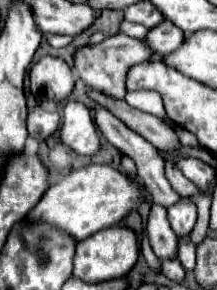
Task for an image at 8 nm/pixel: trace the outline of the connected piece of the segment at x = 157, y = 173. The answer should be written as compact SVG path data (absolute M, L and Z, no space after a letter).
M96 104L96 108L94 108L94 120L96 120L96 126L100 128L100 132L104 134L104 138L110 144L114 144L116 148L120 148L126 156L130 156L136 162L136 166L138 166L138 178L144 182L146 192L148 192L148 196L150 196L152 202L162 204L162 206L168 208L170 204L174 204L176 200L180 200L180 196L170 188L170 184L168 184L168 180L164 176L164 158L158 156L158 150L150 142L146 142L138 132L126 128L126 124L122 124L122 120L118 120L108 108L104 108L100 104Z

